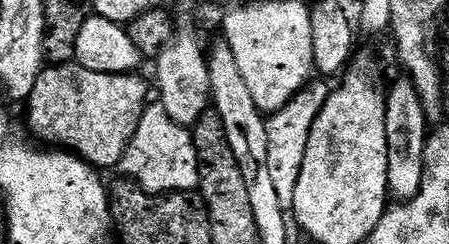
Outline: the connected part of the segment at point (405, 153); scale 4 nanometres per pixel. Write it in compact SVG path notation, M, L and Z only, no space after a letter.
M403 76L388 89L385 103L385 121L387 122L387 158L388 158L388 186L390 195L398 201L412 200L421 189L422 170L425 168L425 148L429 133L429 119L423 110L418 91L413 81Z

